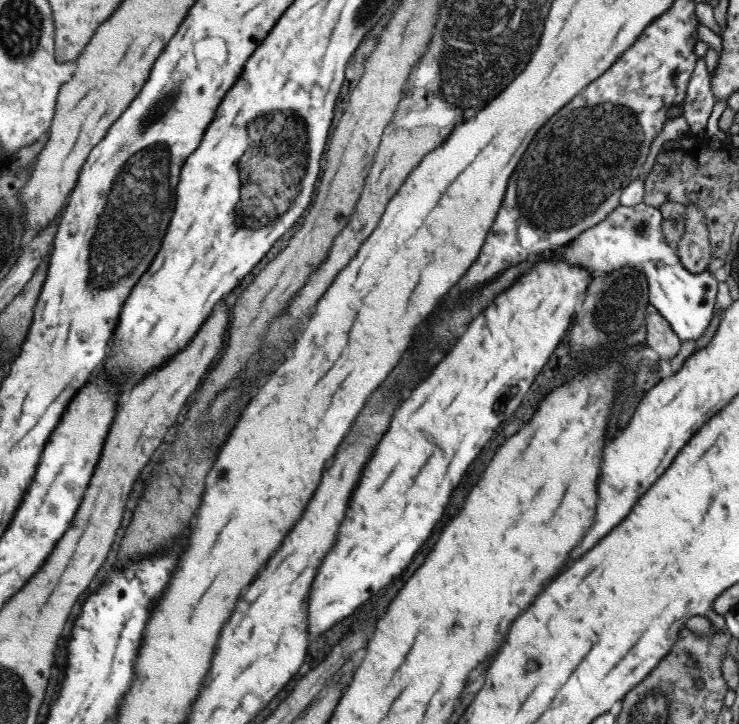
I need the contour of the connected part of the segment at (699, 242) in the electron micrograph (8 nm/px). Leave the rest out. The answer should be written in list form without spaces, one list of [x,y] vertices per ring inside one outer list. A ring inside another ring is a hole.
[[[686,204],[686,221],[683,236],[677,241],[675,255],[681,266],[691,274],[699,274],[707,269],[712,256],[708,243],[705,215],[698,206]]]

